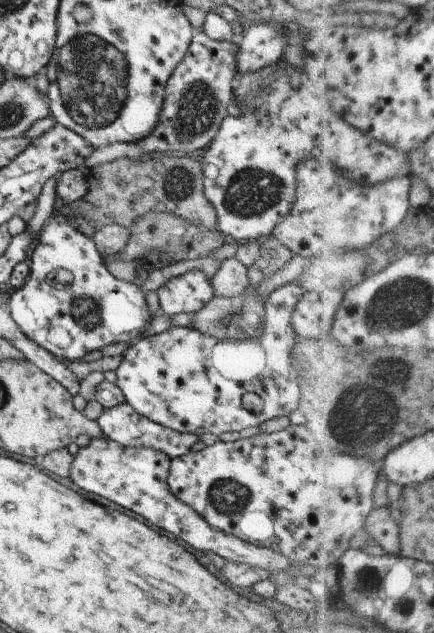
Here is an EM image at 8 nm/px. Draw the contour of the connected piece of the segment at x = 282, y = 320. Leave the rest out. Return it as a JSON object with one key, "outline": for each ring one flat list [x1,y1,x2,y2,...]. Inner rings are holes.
{"outline":[[298,282,288,283,288,285,282,285,273,292,270,292,268,297,265,299,265,316,263,317,263,333,260,338,252,338,250,340,223,340,216,339,215,337,210,337,209,335,203,334,202,332,196,331,194,328,185,328,180,326,173,326,172,328,157,333,151,336,146,336,140,338,136,343,133,343,127,350,124,351,122,363,117,367,117,386,122,390,124,397,126,398,126,403,136,410,140,415,159,423,167,428,172,428,174,431,193,433,197,436,204,435,204,433,214,433,214,435,220,435,224,431,242,431,246,427,259,426,264,421,268,419,274,419,274,417,295,417,294,409,299,405,299,399,302,397,301,389,299,387,299,376,295,370,294,365,292,365,292,351,294,351,296,338,295,331,291,324,291,315,295,311,295,307,299,303,299,299,306,293,309,285,300,284],[248,391,253,391,264,401,264,409,258,413,252,413,252,411,246,411,244,405,242,405,242,395,248,393]]}

